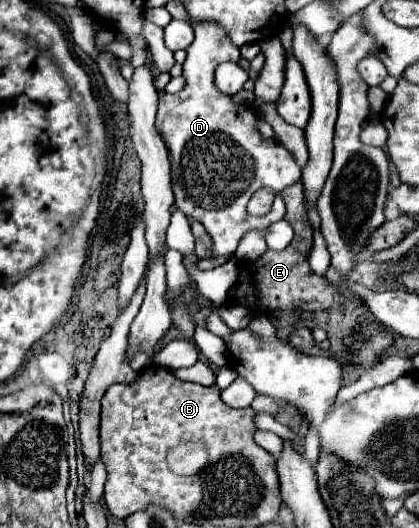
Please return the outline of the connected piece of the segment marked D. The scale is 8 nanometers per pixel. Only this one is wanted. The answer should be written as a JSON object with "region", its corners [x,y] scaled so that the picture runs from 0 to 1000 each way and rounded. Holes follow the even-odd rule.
{"region":[[[468,42],[463,45],[468,76],[449,91],[449,110],[439,117],[444,136],[444,167],[425,178],[391,178],[382,186],[377,220],[372,220],[372,242],[401,280],[401,299],[411,311],[411,360],[420,371],[420,390],[430,402],[439,402],[449,413],[473,417],[492,439],[511,455],[506,477],[516,485],[530,481],[558,481],[558,470],[568,470],[578,447],[597,436],[635,436],[644,424],[663,420],[683,405],[683,390],[673,379],[673,360],[702,345],[716,341],[721,322],[711,318],[702,295],[659,265],[635,265],[611,231],[616,216],[606,212],[606,201],[597,197],[563,197],[554,182],[530,178],[511,159],[511,133],[530,117],[568,117],[573,114],[573,91],[549,80],[539,68],[539,57],[516,42]],[[621,356],[644,356],[654,364],[654,386],[644,405],[625,413],[606,413],[587,402],[587,386],[601,375],[601,367]]]}

